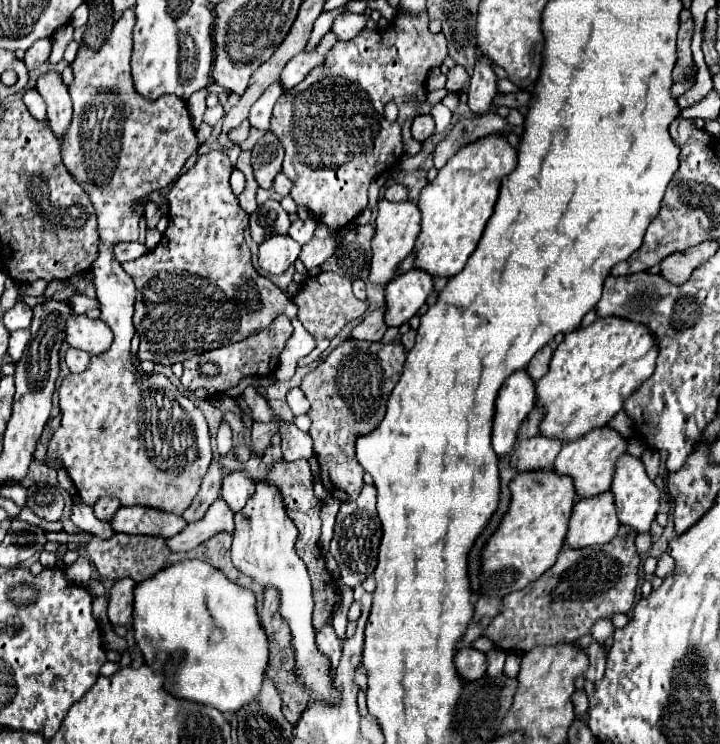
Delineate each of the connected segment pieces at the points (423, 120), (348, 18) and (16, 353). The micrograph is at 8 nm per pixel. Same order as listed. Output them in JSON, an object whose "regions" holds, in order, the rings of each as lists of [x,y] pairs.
{"regions":[[[[420,115],[412,121],[412,137],[424,143],[434,133],[434,119],[430,115]]],[[[344,13],[338,15],[330,27],[332,33],[336,33],[338,41],[350,41],[352,37],[356,37],[356,33],[360,33],[366,25],[368,17],[366,15],[356,15],[356,13]]],[[[18,329],[18,331],[10,333],[10,347],[8,347],[8,353],[10,353],[10,357],[12,357],[14,361],[18,361],[18,359],[22,357],[28,339],[30,339],[28,329]]]]}

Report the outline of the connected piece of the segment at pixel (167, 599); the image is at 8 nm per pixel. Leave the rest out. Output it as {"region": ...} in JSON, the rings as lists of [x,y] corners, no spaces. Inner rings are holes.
{"region":[[[184,559],[184,561],[178,561],[170,567],[160,569],[160,573],[156,577],[148,577],[148,581],[142,581],[136,585],[136,589],[134,589],[134,615],[132,617],[134,617],[134,639],[136,639],[136,645],[142,653],[142,657],[144,657],[144,663],[164,673],[164,689],[168,693],[174,693],[174,697],[212,705],[222,713],[236,713],[242,705],[256,699],[260,685],[262,685],[262,679],[264,679],[266,665],[268,665],[268,639],[266,639],[266,633],[264,633],[264,629],[258,621],[258,615],[256,615],[254,593],[250,589],[244,589],[244,587],[228,581],[228,577],[224,577],[224,573],[220,573],[214,565],[208,565],[206,561]]]}

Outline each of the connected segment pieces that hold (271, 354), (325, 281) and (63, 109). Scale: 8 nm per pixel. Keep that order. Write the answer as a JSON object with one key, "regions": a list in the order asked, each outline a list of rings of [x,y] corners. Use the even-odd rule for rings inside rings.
{"regions":[[[[279,315],[268,329],[250,335],[248,339],[240,343],[232,343],[228,347],[212,349],[206,353],[200,353],[188,361],[184,361],[184,373],[180,377],[180,383],[188,389],[194,391],[198,387],[210,389],[210,393],[218,393],[220,389],[230,389],[236,387],[244,377],[264,377],[276,371],[280,363],[280,353],[292,335],[293,327],[290,320],[284,315]],[[284,328],[284,331],[281,331]]],[[[320,273],[316,277],[308,277],[300,285],[300,291],[292,297],[292,301],[298,307],[300,322],[306,327],[308,333],[312,333],[316,337],[316,349],[310,355],[306,355],[298,361],[300,367],[316,363],[322,357],[322,353],[328,349],[330,341],[340,333],[340,329],[348,321],[354,321],[354,319],[362,317],[368,309],[368,301],[360,301],[360,299],[354,297],[352,281],[348,277],[338,275],[338,273]]],[[[44,73],[36,81],[36,91],[44,97],[48,113],[48,125],[58,139],[64,139],[68,125],[72,123],[72,101],[68,87],[62,83],[58,73]]]]}

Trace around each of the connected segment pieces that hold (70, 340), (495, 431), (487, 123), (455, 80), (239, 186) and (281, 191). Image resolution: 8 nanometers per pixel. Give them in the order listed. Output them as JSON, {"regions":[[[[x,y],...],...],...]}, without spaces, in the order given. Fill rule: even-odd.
{"regions":[[[[86,315],[68,317],[66,343],[76,349],[84,349],[90,355],[100,355],[112,345],[112,331],[100,319],[88,319]]],[[[526,371],[512,373],[498,391],[492,427],[492,447],[496,455],[512,451],[520,423],[528,417],[536,403],[534,381]]],[[[486,113],[480,117],[470,117],[470,119],[460,119],[452,131],[446,135],[446,139],[442,139],[436,149],[434,149],[434,167],[442,169],[446,165],[446,161],[458,153],[462,147],[486,137],[486,135],[494,135],[500,133],[506,127],[506,119],[500,117],[498,113]]],[[[456,65],[456,67],[452,67],[450,71],[448,71],[448,75],[446,75],[446,91],[448,93],[456,93],[456,91],[460,91],[462,89],[462,85],[466,83],[466,79],[468,79],[468,75],[466,75],[466,71],[460,67],[460,65]]],[[[235,168],[230,176],[229,183],[233,193],[238,196],[245,188],[246,181],[244,174]]],[[[278,173],[276,177],[274,177],[274,183],[272,183],[272,189],[278,193],[278,195],[288,195],[290,193],[290,189],[292,189],[292,181],[284,175],[284,173]]]]}

